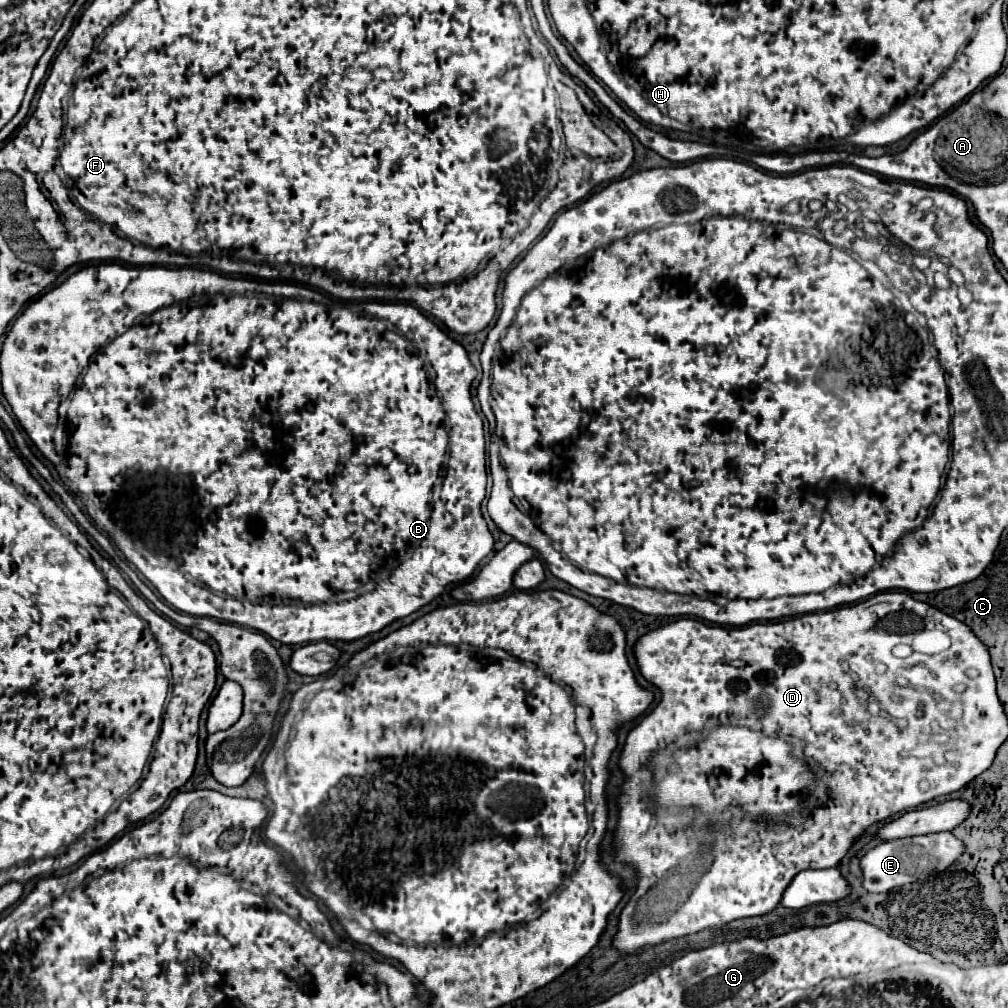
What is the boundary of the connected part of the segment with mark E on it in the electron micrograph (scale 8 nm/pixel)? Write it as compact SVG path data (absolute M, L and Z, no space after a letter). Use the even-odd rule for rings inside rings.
M935 833L935 835L907 837L907 839L879 843L861 857L865 891L883 893L883 891L891 891L893 887L901 887L905 883L925 879L931 873L941 873L953 861L957 861L961 853L963 853L963 843L953 833Z

